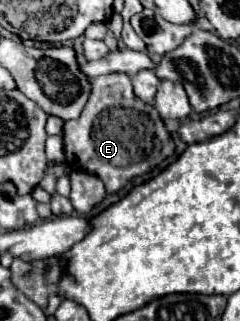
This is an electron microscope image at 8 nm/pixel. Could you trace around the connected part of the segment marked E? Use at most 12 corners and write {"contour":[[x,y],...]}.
{"contour":[[127,74],[91,80],[65,122],[71,170],[109,194],[175,154]]}

